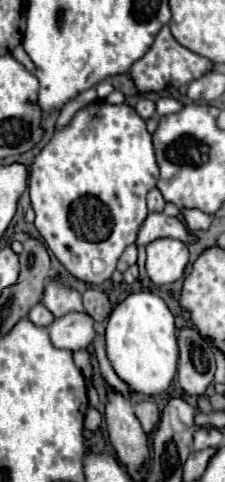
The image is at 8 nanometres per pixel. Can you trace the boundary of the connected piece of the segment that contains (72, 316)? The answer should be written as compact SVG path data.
M68 313L60 319L54 319L54 323L48 327L48 335L54 347L78 351L86 349L92 343L94 327L92 317L84 313Z

